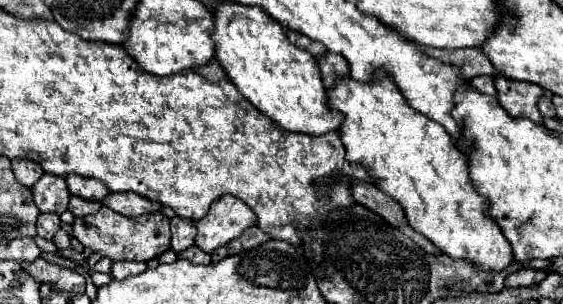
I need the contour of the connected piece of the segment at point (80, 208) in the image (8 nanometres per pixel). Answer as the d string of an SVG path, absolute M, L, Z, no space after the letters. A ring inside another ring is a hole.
M70 197L70 205L68 209L74 213L74 217L86 217L86 215L92 215L100 209L102 205L98 203L90 203L86 199L78 199L78 197Z

